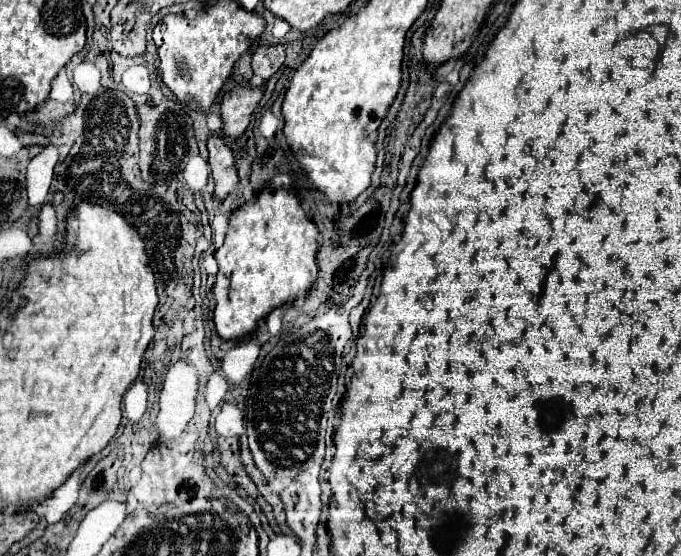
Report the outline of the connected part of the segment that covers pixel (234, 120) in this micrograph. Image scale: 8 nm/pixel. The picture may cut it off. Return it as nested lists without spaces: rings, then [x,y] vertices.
[[[235,86],[233,90],[223,94],[221,100],[221,118],[223,118],[223,132],[227,138],[239,138],[251,122],[251,116],[263,98],[263,86]]]

